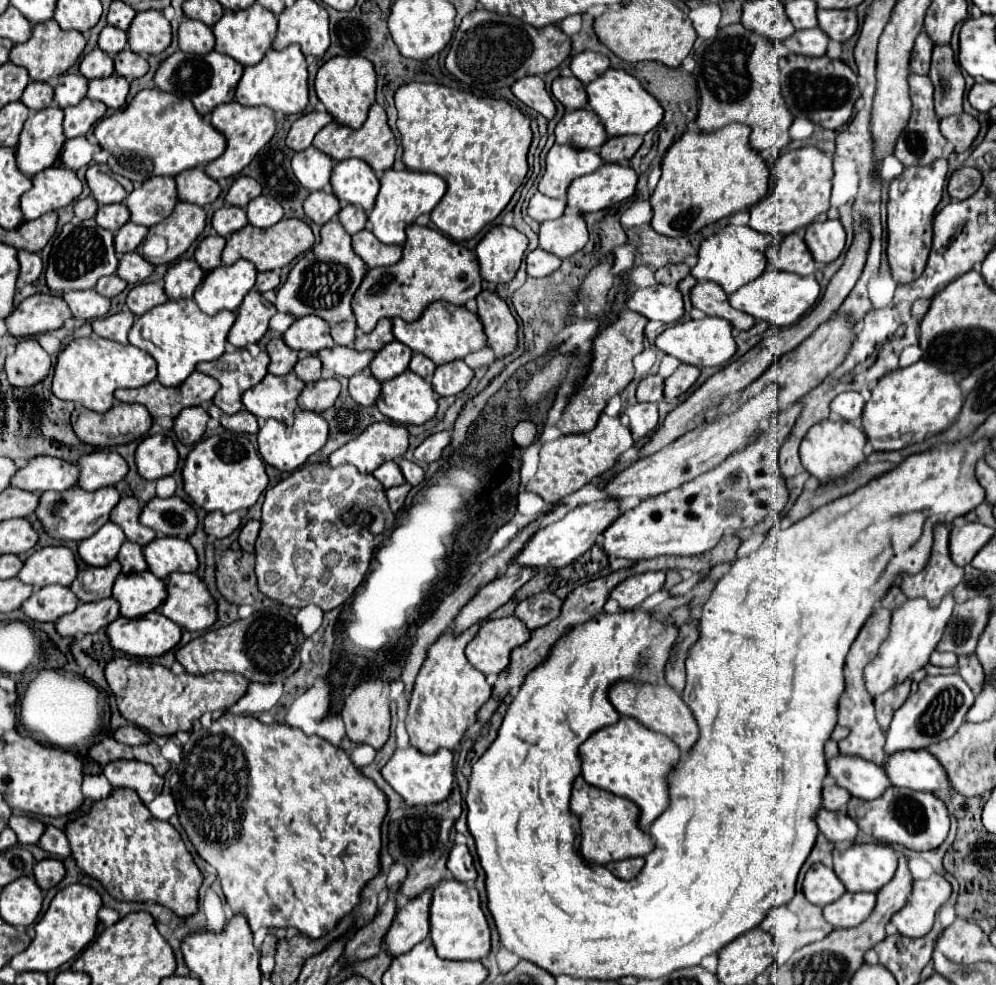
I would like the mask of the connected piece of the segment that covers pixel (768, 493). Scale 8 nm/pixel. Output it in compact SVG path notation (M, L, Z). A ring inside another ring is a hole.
M801 400L779 412L773 426L753 446L729 456L711 472L683 484L683 488L675 488L675 492L667 492L667 496L657 496L655 500L645 500L619 516L603 532L601 548L605 554L633 562L657 556L695 556L715 548L725 532L755 526L769 514L781 514L787 504L787 488L777 456L799 412L803 412Z

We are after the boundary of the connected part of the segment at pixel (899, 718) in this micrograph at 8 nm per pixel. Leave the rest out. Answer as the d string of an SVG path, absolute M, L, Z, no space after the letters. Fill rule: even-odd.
M959 674L923 678L919 682L919 690L911 694L905 700L905 704L895 712L893 722L887 730L885 754L895 754L901 750L921 750L951 738L961 726L971 704L973 704L973 692Z

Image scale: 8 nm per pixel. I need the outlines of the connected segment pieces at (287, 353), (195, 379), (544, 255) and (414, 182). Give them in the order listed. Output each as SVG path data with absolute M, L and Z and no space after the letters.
M275 338L267 344L267 354L271 358L269 374L275 374L275 376L289 374L293 370L295 362L299 360L299 354L295 350L291 350L281 338Z
M195 370L177 388L167 388L161 382L153 380L135 390L119 388L115 390L115 398L119 402L143 404L153 418L161 418L161 416L175 418L187 406L201 406L203 402L211 402L217 390L219 390L219 382L215 378Z
M541 248L527 254L527 274L533 278L545 278L561 266L561 260Z
M387 170L381 178L381 190L377 194L375 208L369 214L371 232L383 242L383 244L405 244L405 228L417 220L417 216L431 212L439 200L443 198L447 190L445 180L441 180L437 174L425 174L425 172L413 172L413 170Z

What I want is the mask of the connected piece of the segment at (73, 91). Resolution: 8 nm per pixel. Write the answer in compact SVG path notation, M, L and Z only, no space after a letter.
M61 74L55 86L55 102L59 108L77 106L87 96L87 84L89 80L81 74Z

